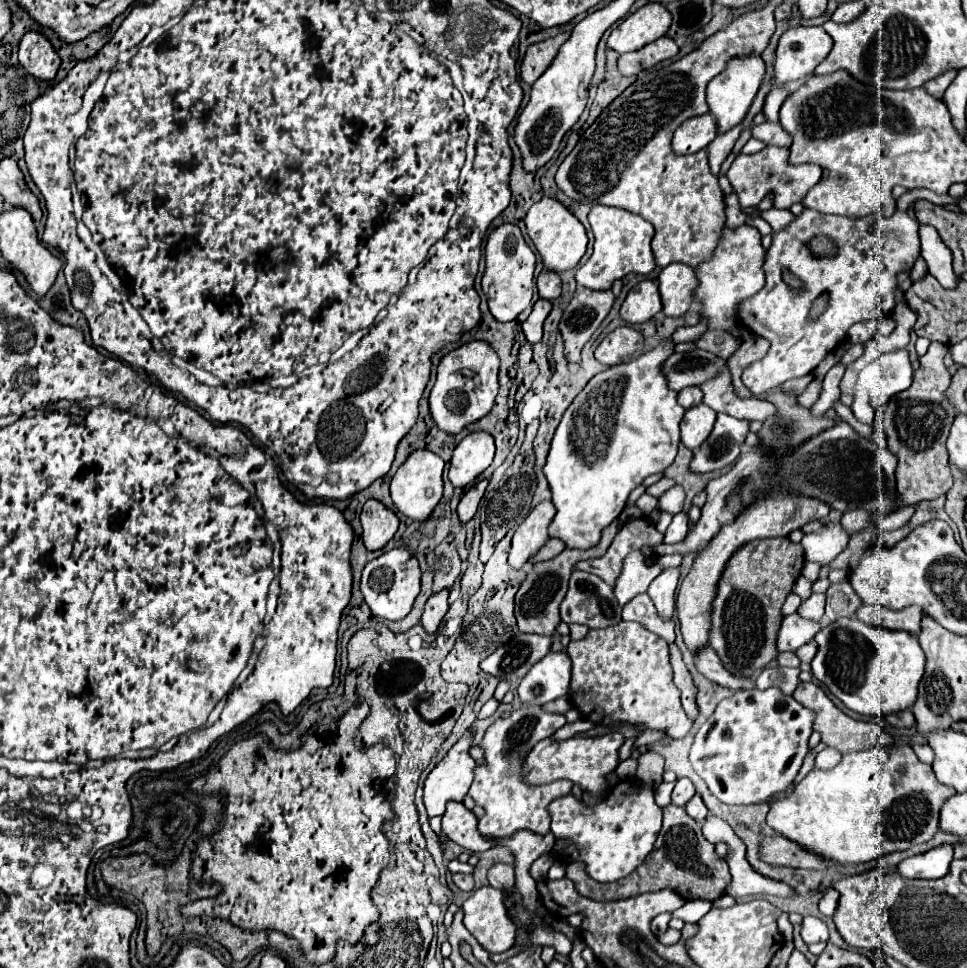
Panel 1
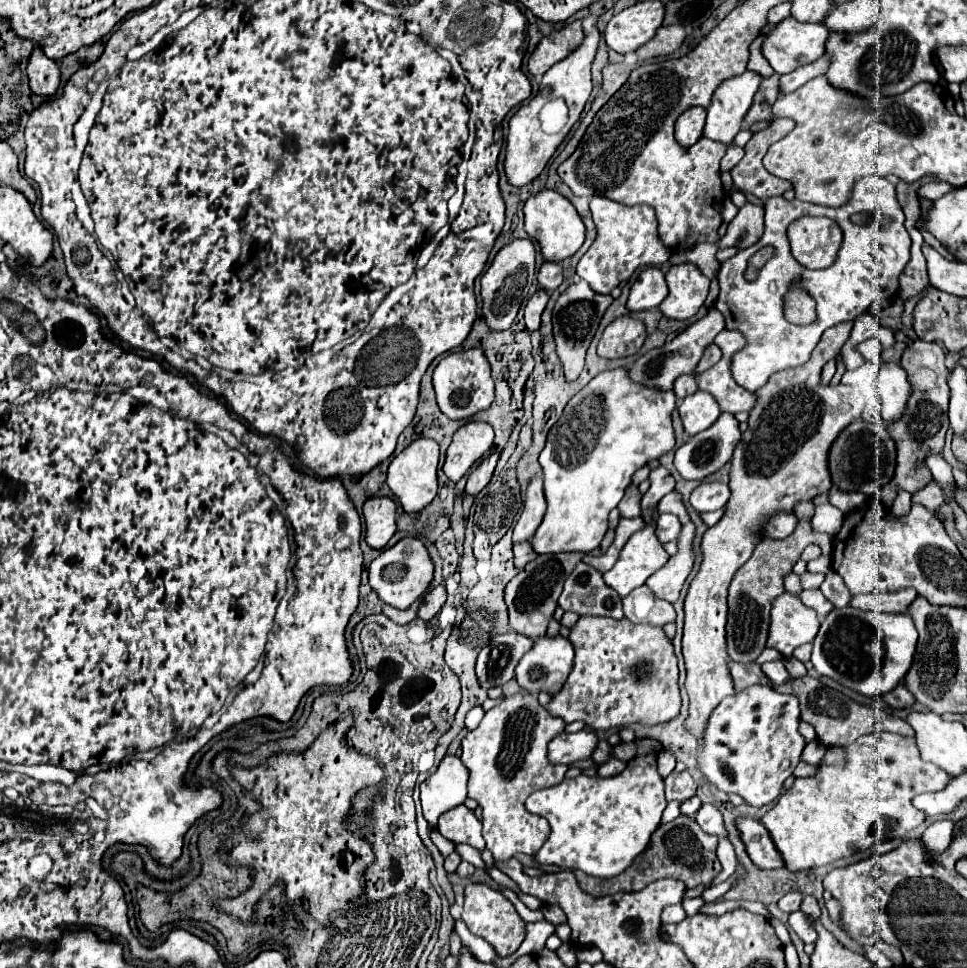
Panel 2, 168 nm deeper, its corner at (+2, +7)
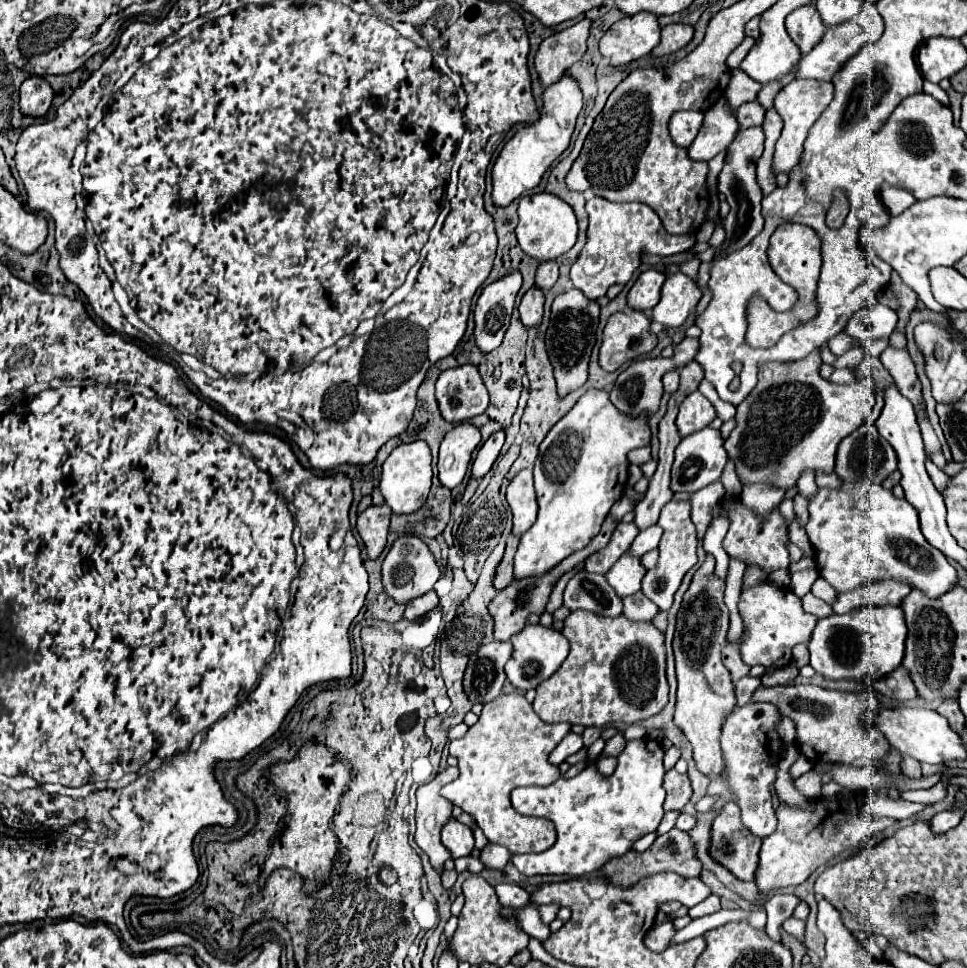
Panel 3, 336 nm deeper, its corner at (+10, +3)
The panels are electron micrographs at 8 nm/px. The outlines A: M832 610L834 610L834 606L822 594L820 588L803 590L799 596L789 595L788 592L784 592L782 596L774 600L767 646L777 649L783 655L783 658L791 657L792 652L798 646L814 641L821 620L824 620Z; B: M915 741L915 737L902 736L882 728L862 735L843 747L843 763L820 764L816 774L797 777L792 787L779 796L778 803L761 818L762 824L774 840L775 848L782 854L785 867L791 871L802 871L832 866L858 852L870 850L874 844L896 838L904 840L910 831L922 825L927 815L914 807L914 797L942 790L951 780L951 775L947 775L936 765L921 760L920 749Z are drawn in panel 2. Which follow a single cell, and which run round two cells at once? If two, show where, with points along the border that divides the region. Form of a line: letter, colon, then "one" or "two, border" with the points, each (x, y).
A: two, border (799, 596), (817, 614), (820, 620)
B: one

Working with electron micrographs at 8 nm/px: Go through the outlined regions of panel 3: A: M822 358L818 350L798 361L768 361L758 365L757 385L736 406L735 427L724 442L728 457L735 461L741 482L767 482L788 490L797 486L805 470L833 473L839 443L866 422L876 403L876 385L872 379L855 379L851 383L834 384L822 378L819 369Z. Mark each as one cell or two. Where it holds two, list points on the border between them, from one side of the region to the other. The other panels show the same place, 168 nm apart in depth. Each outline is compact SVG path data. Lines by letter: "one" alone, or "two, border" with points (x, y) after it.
A: one

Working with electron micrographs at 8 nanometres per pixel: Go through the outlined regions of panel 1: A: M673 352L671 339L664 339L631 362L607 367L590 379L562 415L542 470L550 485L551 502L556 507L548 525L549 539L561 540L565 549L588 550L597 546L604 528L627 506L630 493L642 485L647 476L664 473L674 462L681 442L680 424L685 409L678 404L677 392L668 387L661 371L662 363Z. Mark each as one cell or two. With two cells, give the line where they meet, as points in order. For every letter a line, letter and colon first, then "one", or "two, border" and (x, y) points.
A: one

